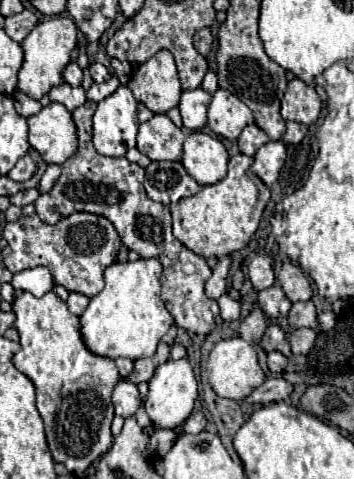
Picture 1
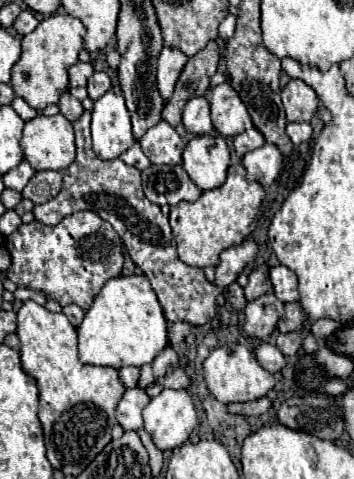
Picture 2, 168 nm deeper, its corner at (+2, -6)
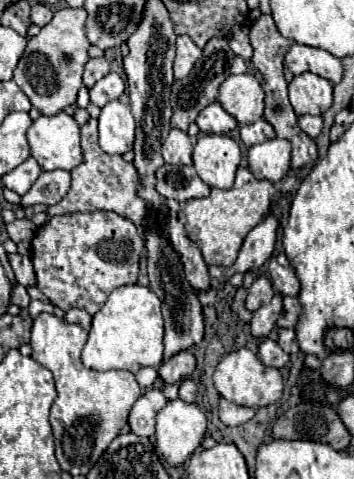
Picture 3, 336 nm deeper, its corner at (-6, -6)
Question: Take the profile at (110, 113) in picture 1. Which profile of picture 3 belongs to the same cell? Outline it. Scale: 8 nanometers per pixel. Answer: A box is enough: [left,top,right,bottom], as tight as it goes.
[98,100,134,154]

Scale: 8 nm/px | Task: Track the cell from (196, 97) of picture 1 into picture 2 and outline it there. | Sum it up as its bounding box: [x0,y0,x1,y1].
[182,96,214,134]

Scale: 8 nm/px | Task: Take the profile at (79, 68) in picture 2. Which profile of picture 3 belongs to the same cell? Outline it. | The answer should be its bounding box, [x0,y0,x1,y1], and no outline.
[84,58,110,88]

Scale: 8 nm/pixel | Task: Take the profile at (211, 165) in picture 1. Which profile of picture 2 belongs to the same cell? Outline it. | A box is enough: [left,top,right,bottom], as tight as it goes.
[184,136,230,190]

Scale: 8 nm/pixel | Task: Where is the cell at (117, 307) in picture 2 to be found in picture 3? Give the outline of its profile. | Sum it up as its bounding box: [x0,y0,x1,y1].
[82,284,164,372]

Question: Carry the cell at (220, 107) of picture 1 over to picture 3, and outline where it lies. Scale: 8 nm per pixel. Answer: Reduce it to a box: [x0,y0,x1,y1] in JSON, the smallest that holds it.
[218,74,264,126]

